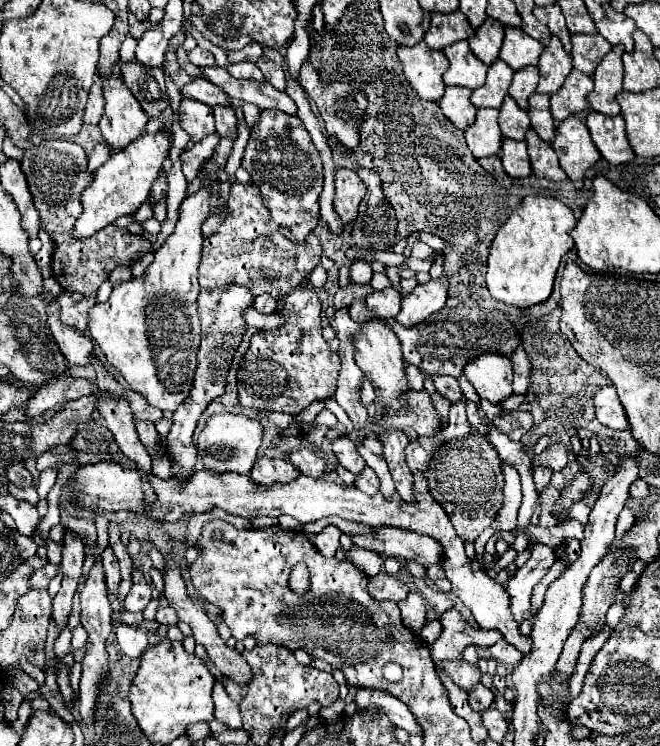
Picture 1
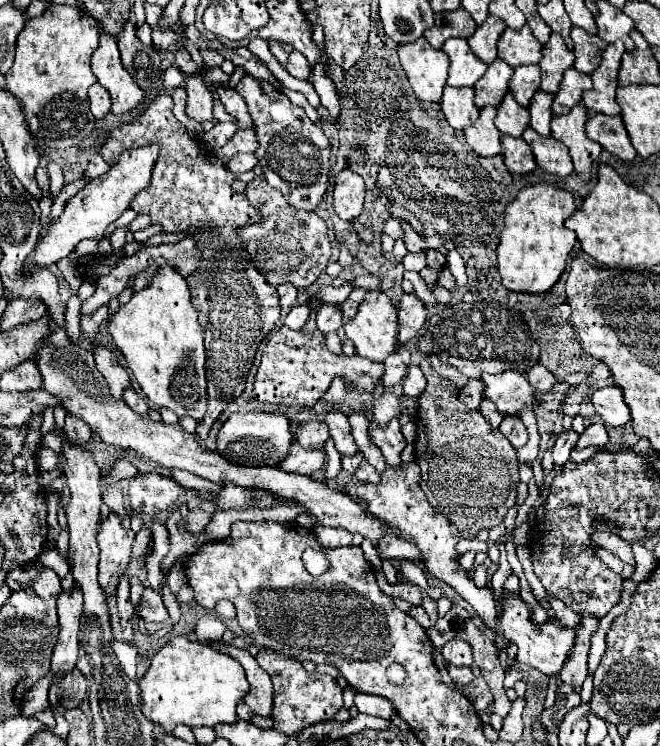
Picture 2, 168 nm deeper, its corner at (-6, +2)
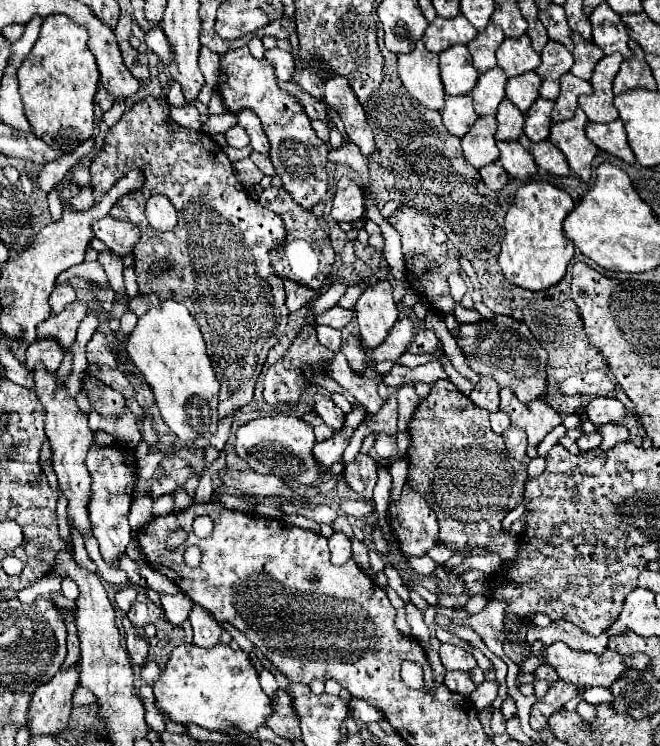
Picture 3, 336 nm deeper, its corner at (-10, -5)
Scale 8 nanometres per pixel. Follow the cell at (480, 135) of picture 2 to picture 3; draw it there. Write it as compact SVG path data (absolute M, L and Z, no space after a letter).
M483 116L483 118L477 118L477 122L461 138L463 156L471 166L483 168L499 158L499 148L495 144L495 136L493 136L495 130L497 130L495 118Z

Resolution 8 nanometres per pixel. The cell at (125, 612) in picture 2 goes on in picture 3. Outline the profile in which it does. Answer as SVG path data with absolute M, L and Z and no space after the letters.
M127 616L123 618L123 630L125 630L125 648L131 662L135 666L143 666L147 658L147 648L149 648L147 640L137 632L137 628L127 620Z

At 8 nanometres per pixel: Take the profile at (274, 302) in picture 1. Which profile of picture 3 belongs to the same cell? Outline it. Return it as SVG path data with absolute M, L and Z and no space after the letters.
M293 280L285 282L285 290L287 290L287 308L289 308L289 312L295 312L301 306L309 304L317 294L315 290L311 290L311 288L307 288L299 282L293 282Z

